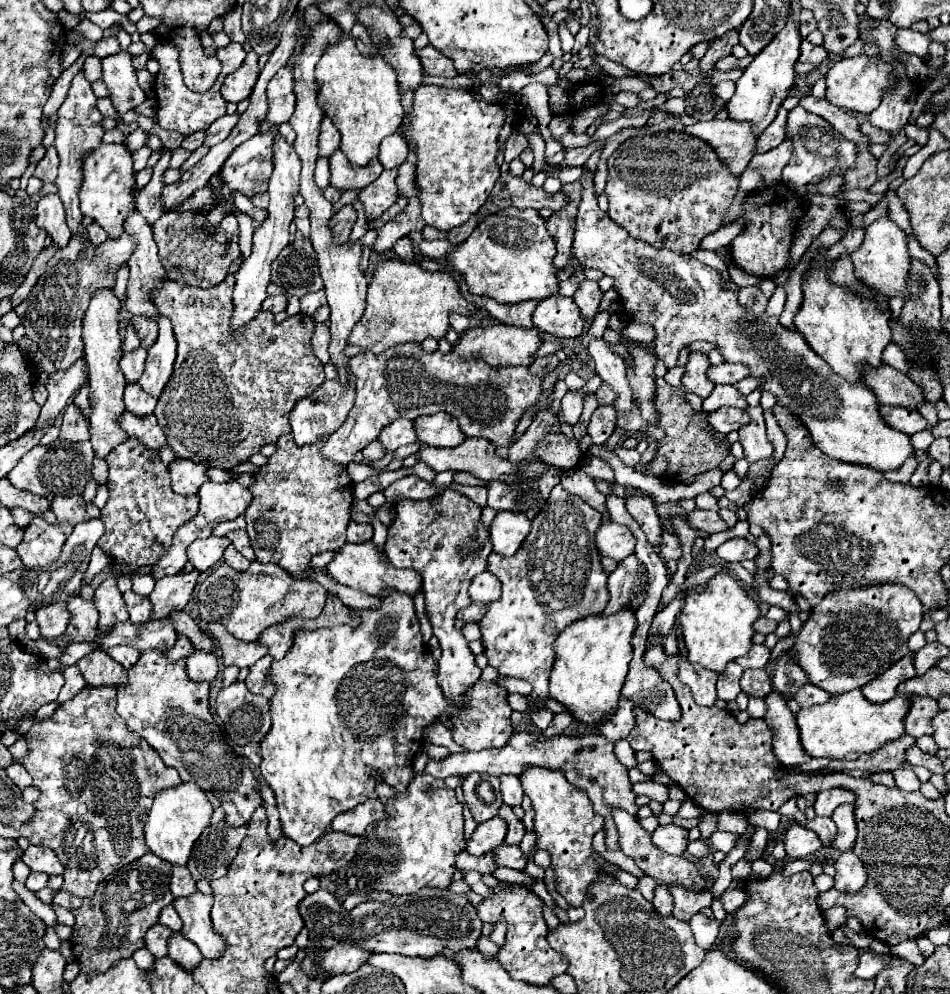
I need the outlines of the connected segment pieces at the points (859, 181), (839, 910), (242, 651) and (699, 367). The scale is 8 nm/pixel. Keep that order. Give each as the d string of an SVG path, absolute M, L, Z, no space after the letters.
M858 148L858 160L854 164L854 168L850 168L842 178L846 188L864 188L868 190L874 182L876 182L876 164L878 160L866 150L866 148Z
M834 906L834 908L830 908L830 910L824 912L824 918L828 922L830 932L834 932L838 926L846 924L846 910L842 906Z
M210 622L208 634L216 640L216 644L222 650L224 666L238 666L238 668L250 668L258 658L262 658L268 650L256 642L244 642L234 638L228 630L224 630L222 624Z
M692 352L686 362L686 372L682 376L682 384L702 398L706 398L714 388L714 384L706 378L708 366L710 362L702 352Z

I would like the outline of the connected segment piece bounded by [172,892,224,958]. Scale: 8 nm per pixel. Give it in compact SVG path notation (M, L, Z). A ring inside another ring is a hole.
M194 892L186 898L176 898L172 906L176 908L178 916L182 918L184 926L182 932L194 944L198 944L204 958L218 958L224 950L224 938L214 934L210 922L210 908L212 908L212 894Z

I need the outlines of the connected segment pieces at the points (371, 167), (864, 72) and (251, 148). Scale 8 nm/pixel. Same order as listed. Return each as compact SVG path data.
M340 148L330 156L330 172L332 172L330 184L340 190L366 188L382 174L382 170L384 168L378 158L374 158L366 166L358 166L358 164L352 164Z
M854 56L854 58L844 58L840 62L836 62L828 74L826 74L826 100L852 110L852 112L862 112L862 114L870 114L878 104L880 104L880 96L882 96L882 88L888 86L892 74L890 74L890 66L884 64L880 58L876 56Z
M256 134L242 142L222 166L222 192L216 196L216 204L224 198L232 204L232 192L238 190L244 196L254 196L256 192L266 192L268 178L272 172L272 134Z

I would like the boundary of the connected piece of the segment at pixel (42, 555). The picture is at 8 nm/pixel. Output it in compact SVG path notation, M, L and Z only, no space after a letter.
M34 516L22 532L24 538L16 546L22 564L26 568L42 568L58 560L62 546L72 532L72 524L48 524L42 516Z

